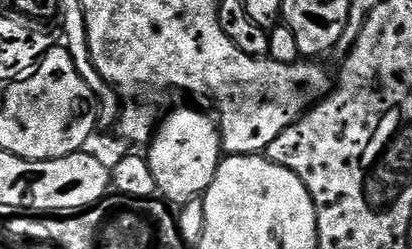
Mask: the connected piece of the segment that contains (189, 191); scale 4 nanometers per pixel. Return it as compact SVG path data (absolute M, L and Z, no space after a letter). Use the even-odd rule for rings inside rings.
M177 109L168 117L169 114L160 122L147 146L147 160L151 175L155 175L158 194L166 202L180 207L198 200L211 187L215 171L223 160L221 131L210 114L209 118L197 109Z

